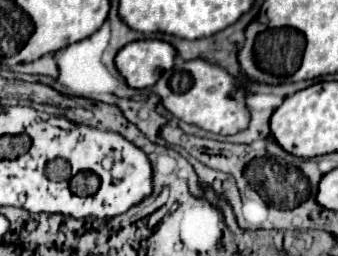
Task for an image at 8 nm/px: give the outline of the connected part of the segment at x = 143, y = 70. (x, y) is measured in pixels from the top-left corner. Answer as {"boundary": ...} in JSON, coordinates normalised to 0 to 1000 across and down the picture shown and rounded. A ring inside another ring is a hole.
{"boundary":[[[473,152],[391,160],[343,215],[343,262],[396,348],[450,340],[473,293],[509,270],[521,191]]]}

